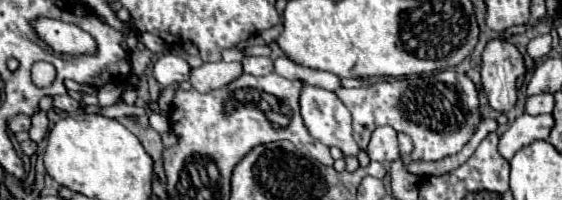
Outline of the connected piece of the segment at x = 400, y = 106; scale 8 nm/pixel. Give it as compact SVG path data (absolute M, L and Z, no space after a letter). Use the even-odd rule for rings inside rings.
M452 69L356 89L340 87L334 93L352 113L354 139L362 151L366 151L370 135L378 125L392 125L398 133L406 133L414 141L414 159L438 161L458 153L472 139L480 123L476 85L470 77Z

